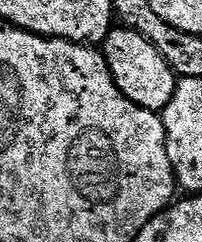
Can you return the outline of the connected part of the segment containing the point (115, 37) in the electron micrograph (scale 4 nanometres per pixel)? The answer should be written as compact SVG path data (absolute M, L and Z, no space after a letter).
M123 25L113 26L103 41L102 50L114 81L127 99L134 101L139 107L157 113L163 112L164 107L170 105L178 76L166 57L142 33Z

